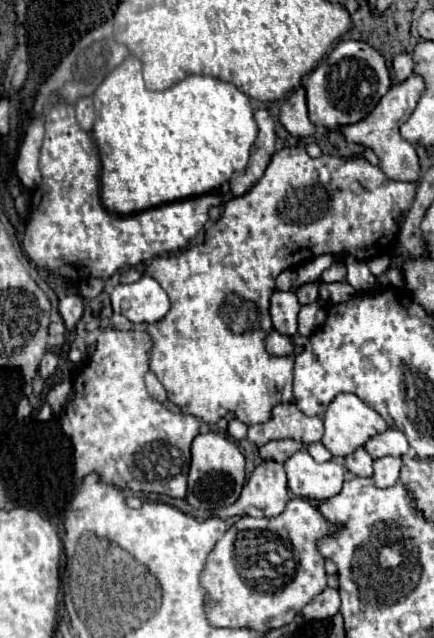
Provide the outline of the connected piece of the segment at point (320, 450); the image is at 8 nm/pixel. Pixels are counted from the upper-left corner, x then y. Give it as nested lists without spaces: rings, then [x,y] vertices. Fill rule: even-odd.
[[[321,442],[309,444],[309,446],[307,446],[307,452],[311,454],[311,458],[313,458],[315,462],[327,462],[327,460],[333,458],[333,456],[329,454],[329,450],[325,450],[325,446],[323,446]]]

